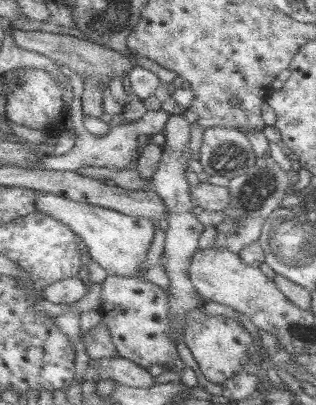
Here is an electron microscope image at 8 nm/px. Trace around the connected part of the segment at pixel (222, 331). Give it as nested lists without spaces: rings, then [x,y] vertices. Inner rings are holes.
[[[202,305],[191,309],[185,320],[183,343],[191,352],[199,371],[211,384],[223,385],[223,382],[239,374],[243,360],[251,360],[255,364],[260,362],[258,347],[253,345],[251,335],[235,320],[223,316],[208,317],[203,313]]]

